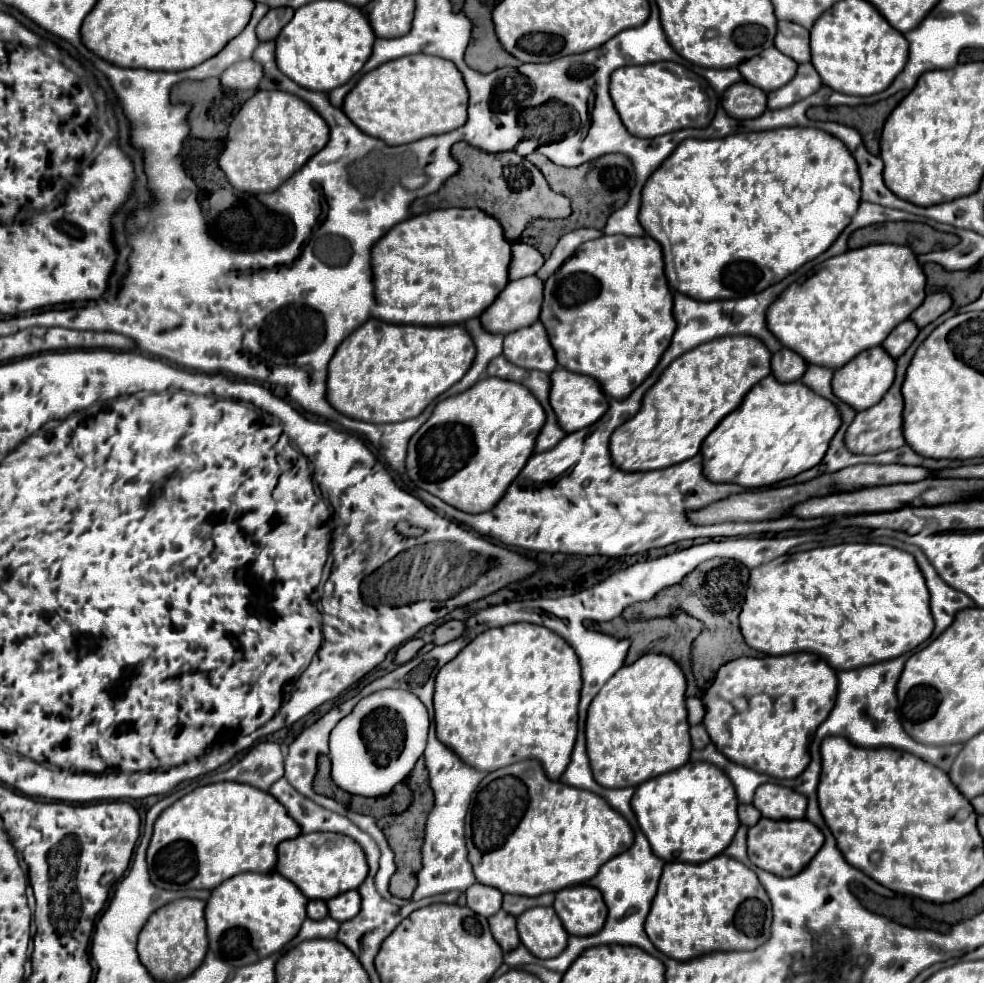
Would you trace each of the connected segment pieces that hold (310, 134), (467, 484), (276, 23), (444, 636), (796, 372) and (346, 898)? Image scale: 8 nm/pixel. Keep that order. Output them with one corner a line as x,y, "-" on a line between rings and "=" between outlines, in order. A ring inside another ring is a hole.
258,90
234,116
218,166
236,190
250,194
272,192
320,152
326,142
328,124
308,102
280,90
=
480,378
462,394
436,404
432,416
408,442
406,474
418,488
458,510
488,512
532,456
544,420
540,402
522,384
=
272,8
272,10
268,10
268,14
256,26
258,40
260,42
276,40
276,36
292,20
292,16
294,16
294,10
292,8
=
450,620
450,622
436,628
434,644
444,644
444,642
450,642
450,640
456,640
456,638
460,638
464,634
464,630
466,630
466,622
=
782,348
772,354
772,376
780,382
796,382
806,372
806,362
792,350
=
350,890
350,892
344,892
344,894
328,900
328,910
330,910
330,916
338,922
352,920
360,912
360,894
358,894
358,890

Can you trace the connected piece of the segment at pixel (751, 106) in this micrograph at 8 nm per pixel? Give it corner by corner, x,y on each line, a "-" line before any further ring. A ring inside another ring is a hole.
740,80
724,92
722,106
732,118
756,118
766,110
766,92

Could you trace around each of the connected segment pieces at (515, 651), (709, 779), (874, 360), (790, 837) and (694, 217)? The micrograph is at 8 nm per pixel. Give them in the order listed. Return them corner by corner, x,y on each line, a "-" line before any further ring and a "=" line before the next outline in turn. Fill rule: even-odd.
528,622
486,630
470,644
466,644
460,654
436,676
436,738
444,746
452,748
462,762
476,770
492,772
526,758
534,758
540,760
550,780
558,780
570,762
576,740
580,688
582,678
578,656
566,644
566,640
552,630
=
688,762
682,768
646,780
636,788
632,798
632,810
636,814
642,832
648,836
648,842
652,844
652,852
656,852
656,856
660,856
666,862
698,864
722,854
722,850
732,842
740,826
736,808
738,808
738,800
732,782
724,772
720,772
720,768
708,762
=
870,348
868,352
860,352
860,356
856,356
856,360
850,360
848,364
844,364
844,368
834,372
832,378
832,392
846,404
850,404
850,408
854,408
856,412
870,408
872,404
878,404
880,396
884,396
884,392
888,392
888,388
892,386
894,380
894,370
896,370
896,362
880,348
=
762,818
756,826
748,830
748,856
752,864
762,870
768,870
776,876
794,876
806,868
808,860
816,856
822,848
822,832
808,820
770,820
=
776,128
764,132
740,132
730,134
720,140
684,140
668,160
664,160
658,170
650,174
642,190
642,206
638,220
646,234
650,234
656,242
660,242
664,252
664,272
668,284
676,292
684,292
696,300
720,300
720,298
744,298
756,292
766,290
768,286
780,282
784,276
798,270
808,260
816,258
824,250
828,250
838,234
850,224
852,216
860,206
860,174
854,156
848,152
842,140
836,140
832,134
816,130
816,128

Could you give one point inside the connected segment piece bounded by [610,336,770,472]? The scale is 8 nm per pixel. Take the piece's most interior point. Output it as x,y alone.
697,390

